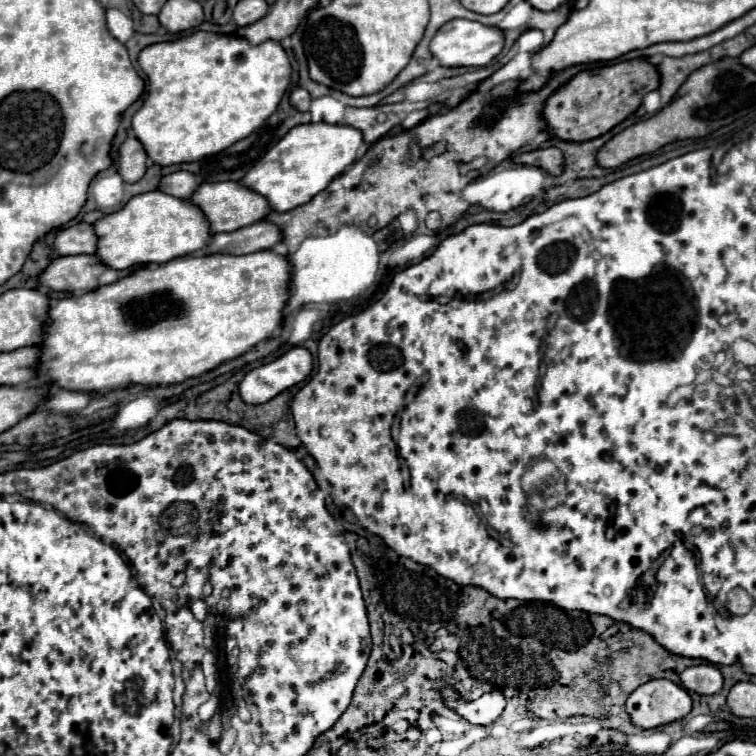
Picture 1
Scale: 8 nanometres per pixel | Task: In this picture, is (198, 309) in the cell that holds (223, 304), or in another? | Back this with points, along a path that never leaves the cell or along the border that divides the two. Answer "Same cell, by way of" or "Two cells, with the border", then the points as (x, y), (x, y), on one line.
Same cell, by way of (211, 308)

